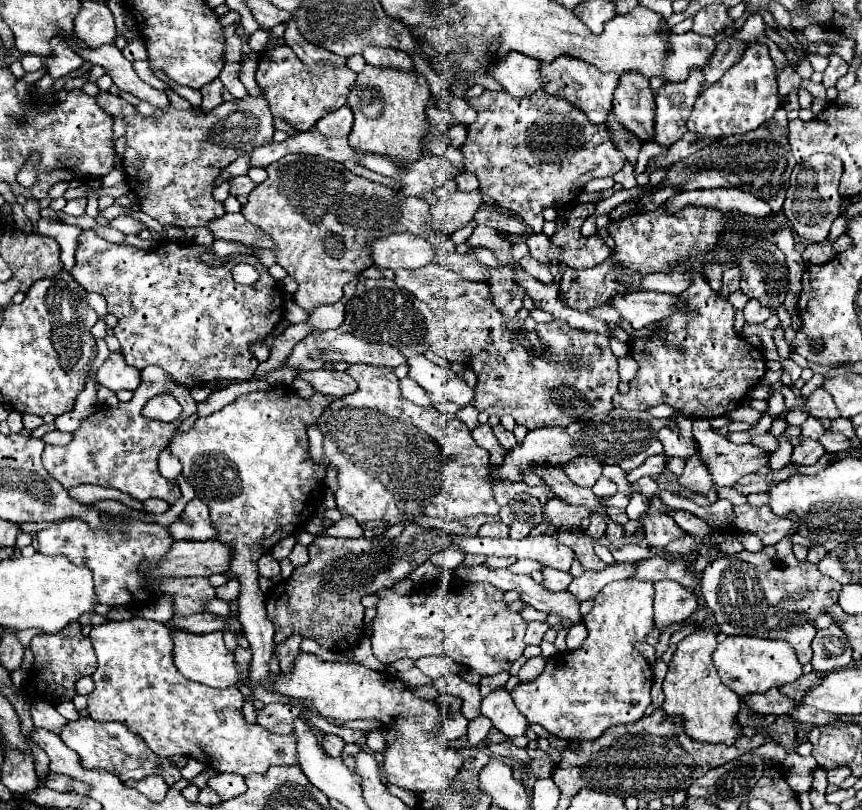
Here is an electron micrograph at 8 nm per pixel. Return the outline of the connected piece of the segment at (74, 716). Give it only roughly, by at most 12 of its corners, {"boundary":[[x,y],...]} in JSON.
{"boundary":[[71,701],[61,702],[56,710],[68,721],[80,715]]}

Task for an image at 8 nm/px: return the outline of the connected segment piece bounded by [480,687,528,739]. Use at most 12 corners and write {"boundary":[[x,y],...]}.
{"boundary":[[510,691],[482,699],[482,715],[508,737],[524,735],[528,721]]}

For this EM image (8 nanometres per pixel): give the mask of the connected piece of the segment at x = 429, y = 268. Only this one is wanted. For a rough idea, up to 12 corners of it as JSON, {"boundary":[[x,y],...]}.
{"boundary":[[440,265],[394,281],[430,305],[478,413],[528,429],[602,419],[608,337],[506,321]]}

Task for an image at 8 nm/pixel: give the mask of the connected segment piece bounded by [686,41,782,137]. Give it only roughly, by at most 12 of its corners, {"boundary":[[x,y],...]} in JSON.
{"boundary":[[768,47],[696,99],[686,127],[700,137],[748,133],[782,99]]}

